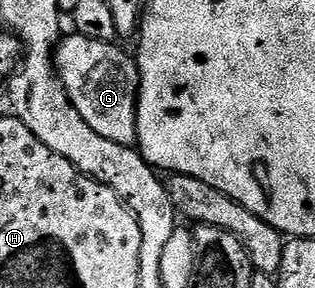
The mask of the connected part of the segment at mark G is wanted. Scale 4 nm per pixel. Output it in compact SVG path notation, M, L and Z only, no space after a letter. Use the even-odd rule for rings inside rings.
M75 32L61 37L59 46L54 51L56 75L63 82L74 108L78 108L78 116L98 132L98 136L106 136L106 140L114 140L114 144L135 147L137 145L138 124L136 123L136 99L138 97L138 67L131 53L119 50L116 42L90 40Z

